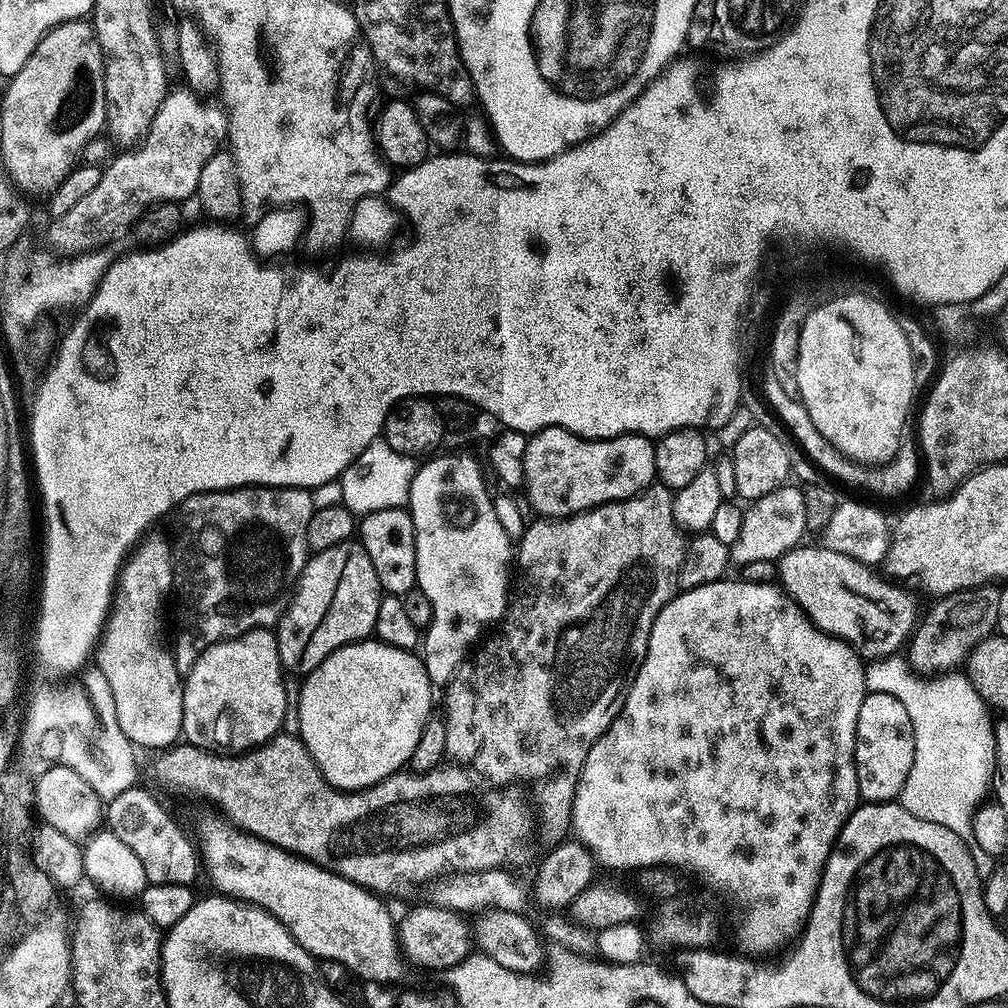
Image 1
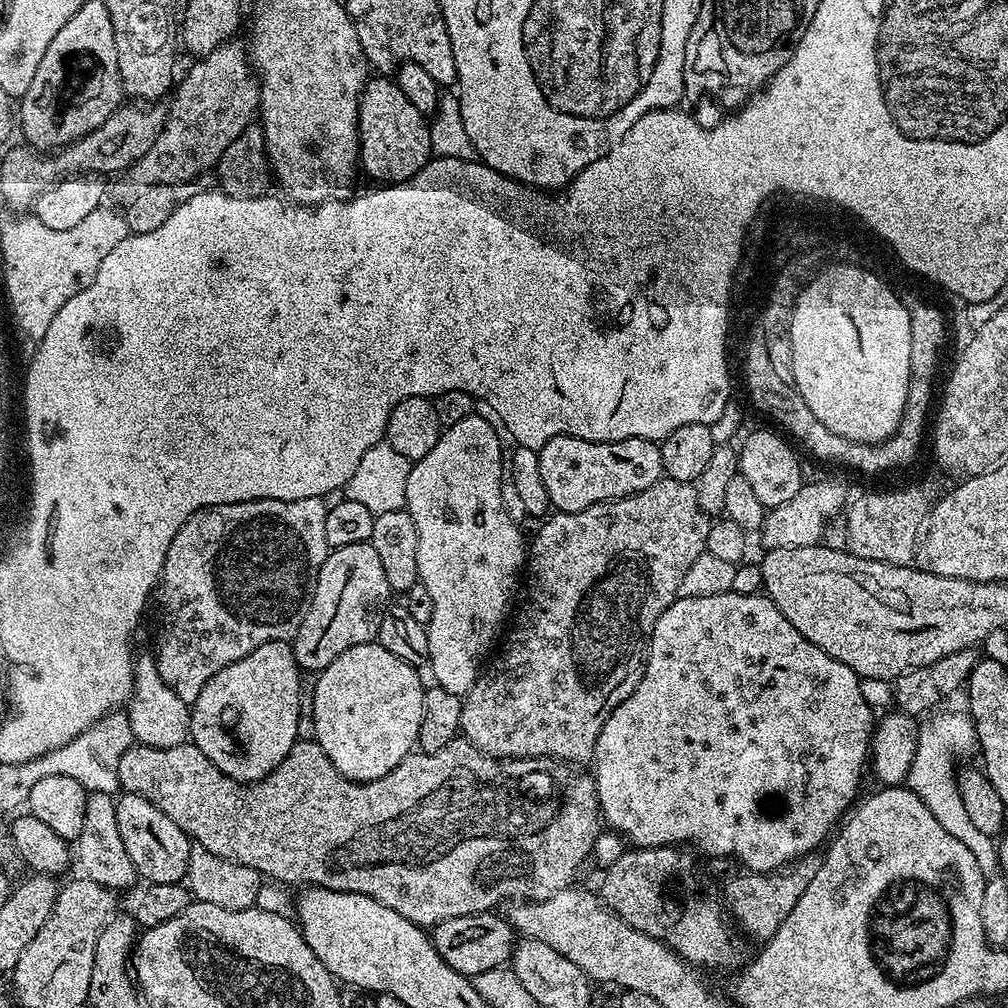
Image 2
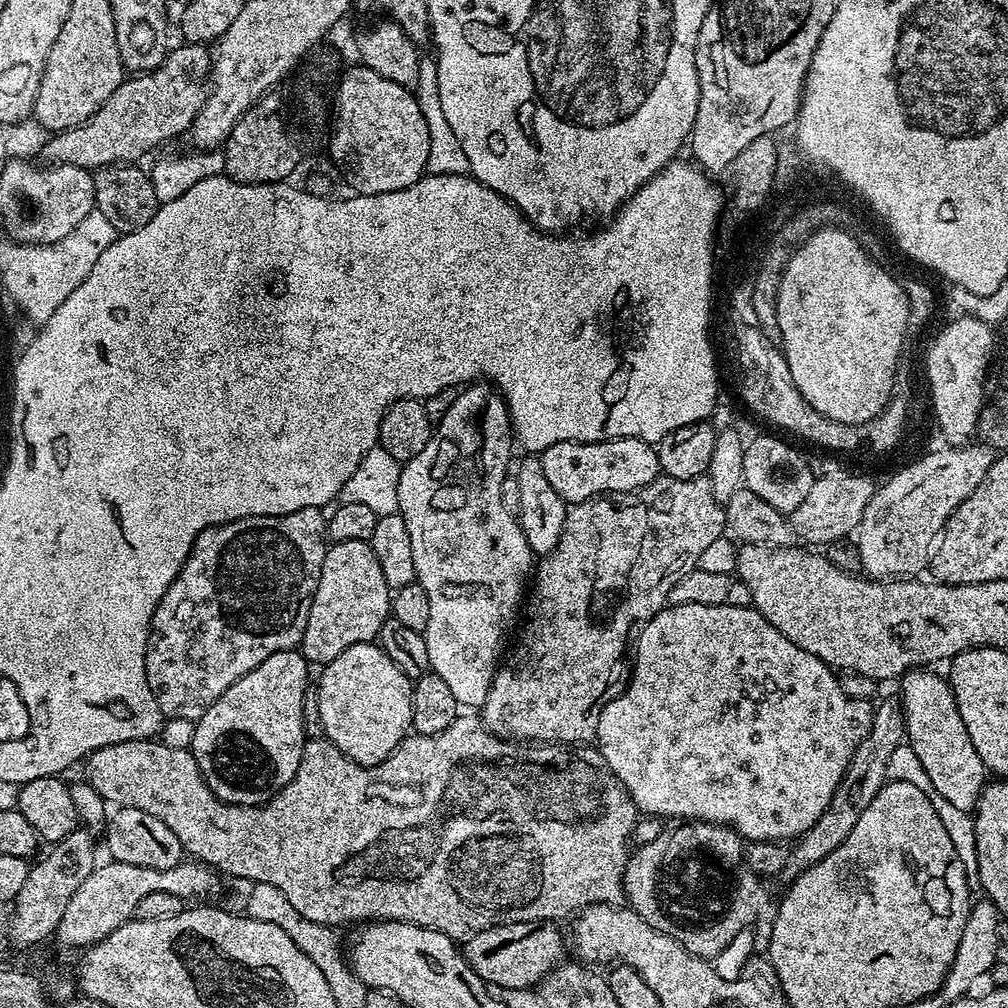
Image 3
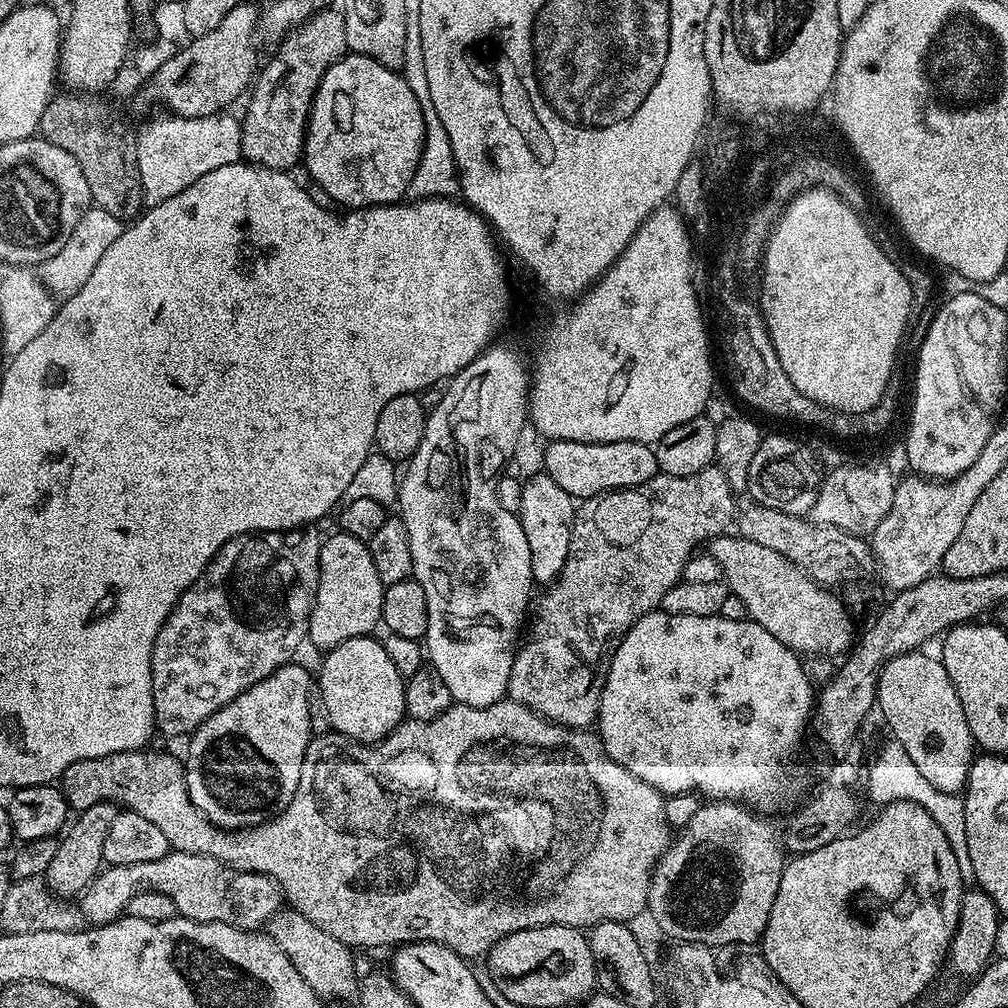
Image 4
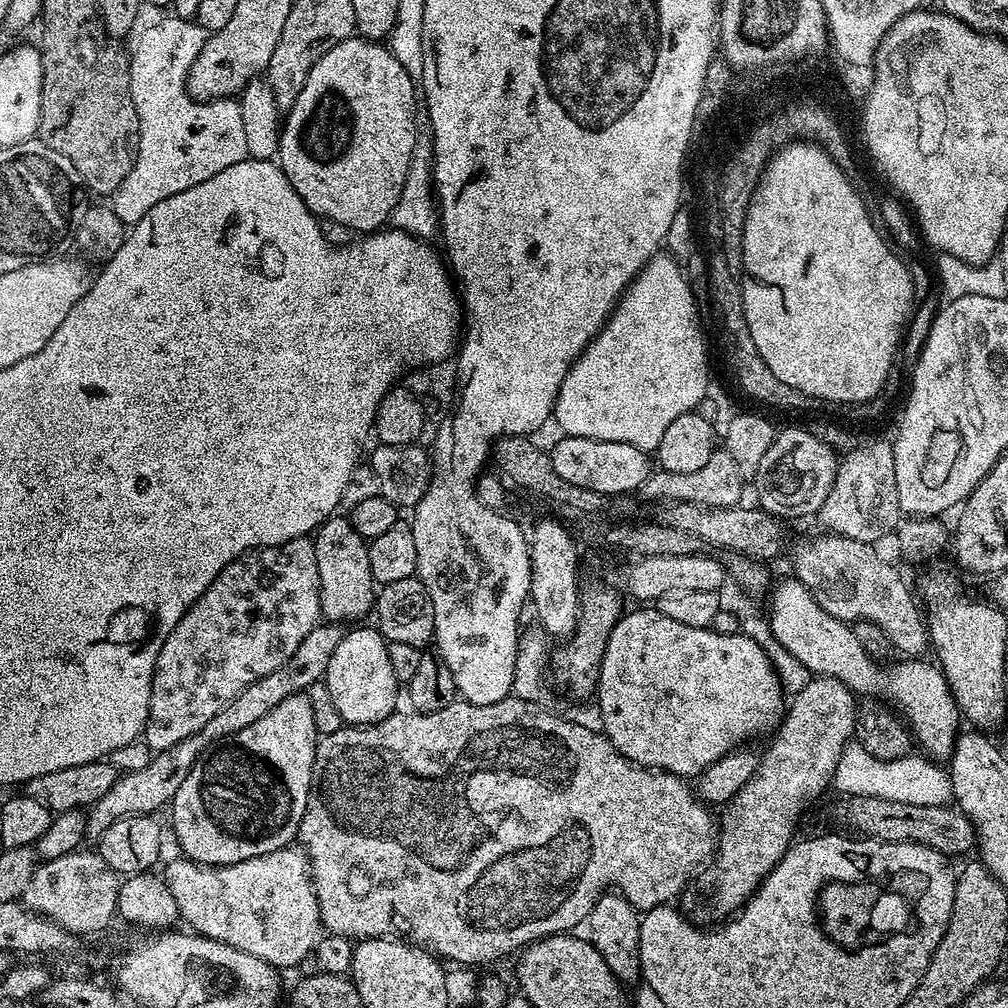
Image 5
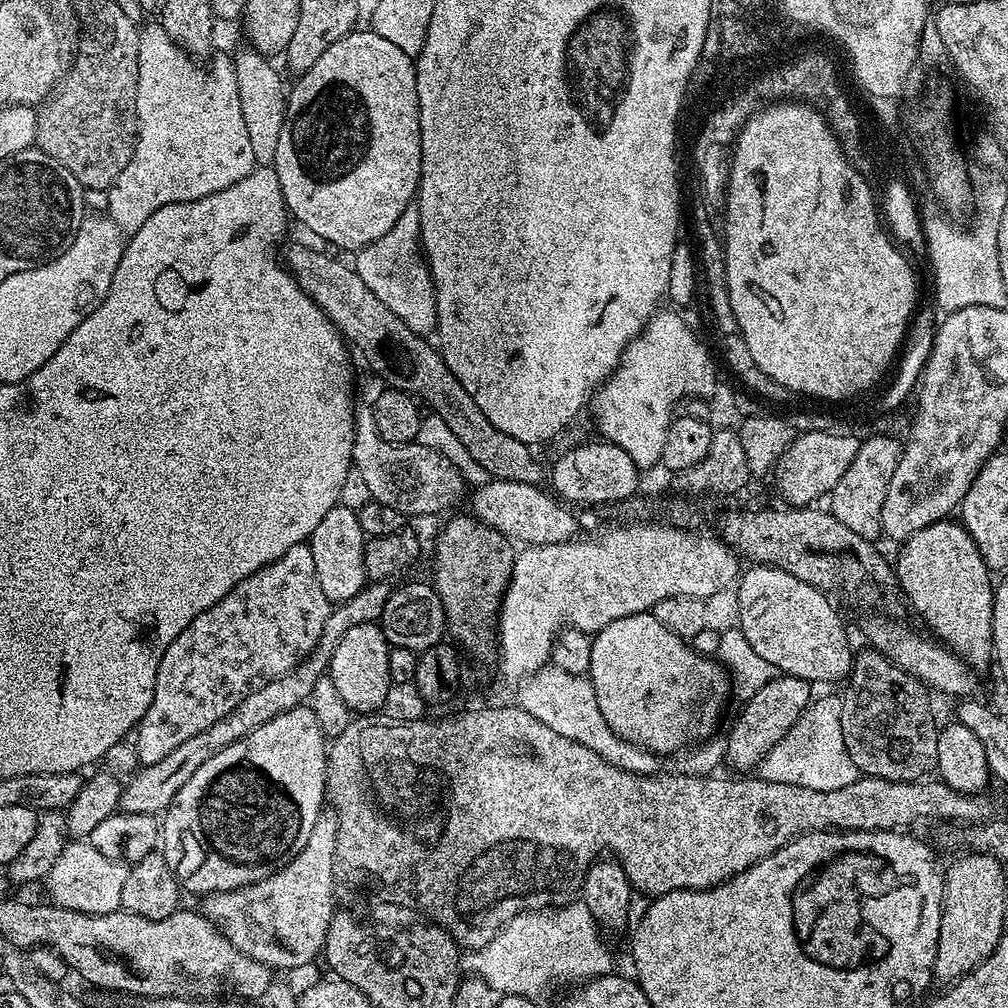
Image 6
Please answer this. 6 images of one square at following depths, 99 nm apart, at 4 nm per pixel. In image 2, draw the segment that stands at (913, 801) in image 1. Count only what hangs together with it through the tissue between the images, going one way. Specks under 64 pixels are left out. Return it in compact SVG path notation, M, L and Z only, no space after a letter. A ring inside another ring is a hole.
M940 716L937 720L930 721L925 728L923 725L918 732L915 763L908 772L906 784L913 792L916 792L930 814L938 822L942 822L942 827L950 830L950 834L954 834L954 838L958 838L958 842L962 842L962 846L966 846L970 854L974 854L974 862L978 862L980 869L986 874L992 874L998 868L997 845L993 837L982 834L971 825L970 818L966 815L966 806L962 806L962 798L956 788L956 776L950 768L951 752L959 750L960 743L964 740L964 728L966 732L965 721L963 724L952 716Z

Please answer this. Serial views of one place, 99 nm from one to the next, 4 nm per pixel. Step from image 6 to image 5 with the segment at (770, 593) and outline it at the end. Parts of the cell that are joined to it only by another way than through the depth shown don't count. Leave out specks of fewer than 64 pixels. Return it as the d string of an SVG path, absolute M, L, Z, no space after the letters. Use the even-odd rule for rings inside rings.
M795 578L784 580L777 586L776 593L774 592L775 588L771 593L771 596L773 595L772 613L768 612L766 616L767 631L773 641L780 643L794 658L798 658L798 662L802 662L802 666L806 666L809 672L818 676L838 678L844 681L849 688L859 690L861 693L862 691L868 692L864 694L872 698L879 698L883 703L895 709L904 723L908 725L913 741L925 757L936 762L944 762L951 757L952 751L956 748L956 737L962 728L962 717L956 708L956 699L952 697L952 692L948 689L944 673L935 663L923 664L924 660L920 658L904 658L900 660L901 664L884 665L884 662L877 662L865 650L862 642L858 642L851 627L838 618L832 617L826 610L822 610L822 607L811 596L810 590L799 580Z

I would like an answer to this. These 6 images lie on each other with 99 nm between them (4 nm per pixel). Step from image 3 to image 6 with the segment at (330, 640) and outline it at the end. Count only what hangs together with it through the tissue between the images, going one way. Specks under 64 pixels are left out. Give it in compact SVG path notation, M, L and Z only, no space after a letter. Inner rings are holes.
M335 504L327 514L314 526L310 537L314 554L314 570L318 570L318 582L322 586L322 594L332 601L333 605L344 604L358 590L369 583L364 561L364 541L366 539L362 526L356 517L357 509Z

